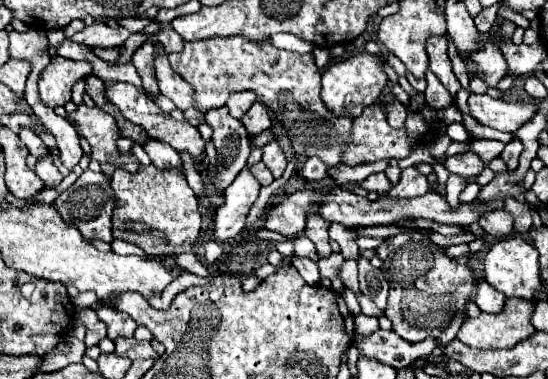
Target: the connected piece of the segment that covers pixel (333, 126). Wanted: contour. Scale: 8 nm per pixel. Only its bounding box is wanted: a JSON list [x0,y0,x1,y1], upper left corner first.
[170,36,352,168]

